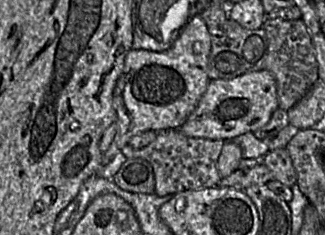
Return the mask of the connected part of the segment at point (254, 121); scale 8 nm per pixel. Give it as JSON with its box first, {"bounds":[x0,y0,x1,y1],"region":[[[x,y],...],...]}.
{"bounds":[178,70,278,141],"region":[[[268,70],[243,74],[233,79],[210,80],[197,106],[178,129],[187,137],[230,141],[245,133],[254,133],[265,126],[278,108],[276,80]]]}

